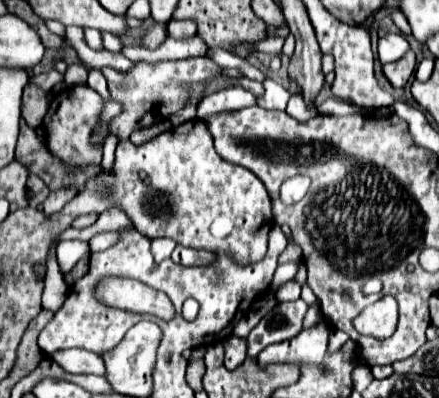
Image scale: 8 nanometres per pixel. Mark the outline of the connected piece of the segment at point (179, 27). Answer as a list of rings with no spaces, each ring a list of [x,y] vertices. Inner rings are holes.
[[[188,19],[188,21],[170,21],[168,23],[168,33],[170,33],[170,37],[174,37],[174,39],[186,39],[186,37],[192,37],[192,35],[196,35],[196,23],[192,21],[192,19]]]

